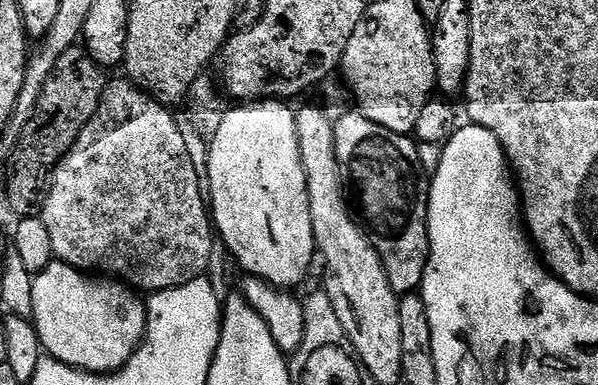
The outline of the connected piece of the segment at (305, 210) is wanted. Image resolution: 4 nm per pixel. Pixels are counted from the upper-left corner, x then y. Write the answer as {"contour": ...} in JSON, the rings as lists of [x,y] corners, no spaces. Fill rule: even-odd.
{"contour":[[[266,99],[264,101],[253,101],[248,105],[237,105],[237,108],[226,110],[223,121],[219,129],[213,136],[209,147],[209,179],[207,175],[207,199],[211,204],[211,222],[215,228],[219,239],[226,243],[230,254],[236,260],[236,266],[240,268],[246,276],[262,279],[270,283],[273,287],[282,289],[297,289],[301,282],[309,275],[309,266],[315,263],[315,252],[317,242],[313,239],[311,229],[311,205],[307,197],[307,177],[303,173],[303,161],[301,160],[301,150],[299,149],[299,137],[297,136],[297,116],[294,108],[288,102],[276,99]]]}

